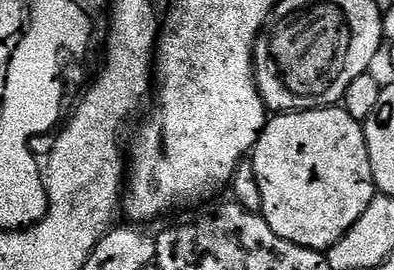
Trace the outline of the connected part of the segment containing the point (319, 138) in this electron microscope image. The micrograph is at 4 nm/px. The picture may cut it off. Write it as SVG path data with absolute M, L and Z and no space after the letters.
M327 107L325 109L303 109L292 113L280 113L271 116L266 122L266 128L258 137L252 150L252 160L256 171L256 183L260 183L260 199L262 200L262 218L280 235L280 239L288 239L288 243L296 243L300 247L308 247L319 251L328 251L342 238L347 231L364 215L364 211L373 203L376 190L374 176L372 175L372 163L366 146L366 131L363 122L352 119L352 115L346 113L342 107Z

